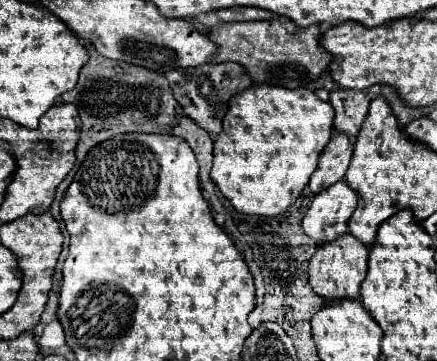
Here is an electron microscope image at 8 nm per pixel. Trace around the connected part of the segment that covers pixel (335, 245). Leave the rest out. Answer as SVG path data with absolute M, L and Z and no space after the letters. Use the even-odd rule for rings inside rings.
M342 235L340 239L332 243L324 243L316 249L308 277L310 287L326 301L340 301L340 299L360 299L360 283L364 281L368 271L368 247L360 245L360 241L354 235Z

